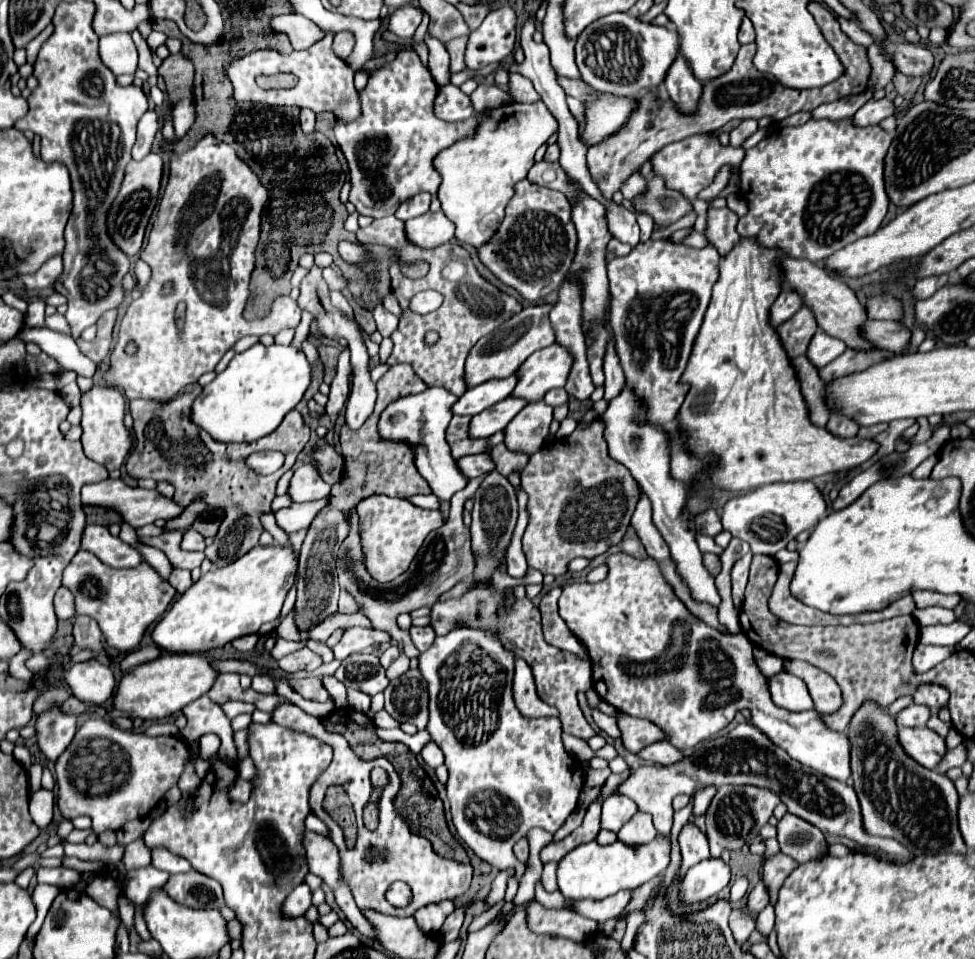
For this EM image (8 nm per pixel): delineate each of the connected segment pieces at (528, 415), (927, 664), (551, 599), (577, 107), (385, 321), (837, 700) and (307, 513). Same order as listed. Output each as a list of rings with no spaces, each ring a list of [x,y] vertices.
[[[543,400],[531,402],[521,410],[507,426],[505,444],[511,450],[523,450],[533,454],[539,446],[543,446],[543,438],[549,434],[549,424],[553,420],[553,408]]]
[[[917,644],[915,652],[913,652],[915,672],[931,670],[933,666],[937,666],[945,658],[949,658],[953,652],[955,652],[955,648],[949,648],[949,646],[925,646],[925,644]]]
[[[551,588],[549,592],[543,594],[543,600],[539,604],[539,610],[541,610],[541,616],[543,616],[545,640],[559,650],[571,650],[573,654],[579,654],[583,660],[589,662],[587,652],[583,650],[583,646],[579,646],[579,642],[575,640],[571,630],[567,630],[567,624],[563,622],[563,618],[557,612],[559,594],[561,594],[561,588]]]
[[[566,95],[566,102],[569,106],[571,113],[578,121],[579,124],[578,133],[581,134],[585,127],[584,123],[585,106],[579,100],[569,95]]]
[[[375,306],[373,308],[373,316],[375,316],[377,330],[381,332],[381,336],[391,336],[393,330],[397,328],[397,324],[399,324],[399,320],[393,314],[385,314],[383,306]]]
[[[783,662],[783,666],[791,674],[795,674],[807,682],[811,698],[815,700],[815,710],[819,714],[829,716],[829,714],[835,714],[843,706],[841,690],[829,674],[815,670],[813,666],[807,666],[805,662]]]
[[[327,495],[317,502],[305,502],[305,504],[291,504],[287,508],[281,508],[275,512],[275,520],[277,526],[281,530],[285,530],[287,534],[299,532],[303,528],[307,528],[311,524],[311,518],[315,518],[315,514],[324,508],[329,502],[330,495]]]

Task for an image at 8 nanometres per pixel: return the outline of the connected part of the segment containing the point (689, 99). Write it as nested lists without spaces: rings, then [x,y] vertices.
[[[679,56],[675,60],[675,66],[671,66],[665,78],[665,88],[681,114],[693,114],[697,110],[703,88],[699,86],[699,82],[695,82],[691,70],[687,70],[683,56]]]

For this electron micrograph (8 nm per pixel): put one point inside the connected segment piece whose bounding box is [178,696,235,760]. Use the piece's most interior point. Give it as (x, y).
(203, 716)

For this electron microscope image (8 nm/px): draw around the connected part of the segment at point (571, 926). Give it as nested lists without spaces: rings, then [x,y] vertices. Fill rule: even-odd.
[[[537,900],[527,904],[529,928],[537,934],[555,934],[571,940],[585,940],[597,930],[597,922],[571,910],[549,910]]]

